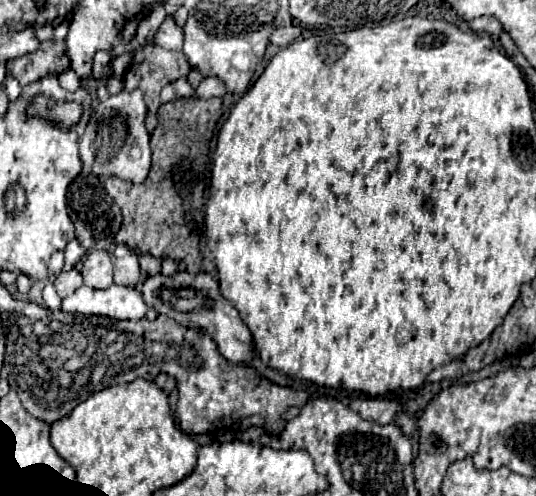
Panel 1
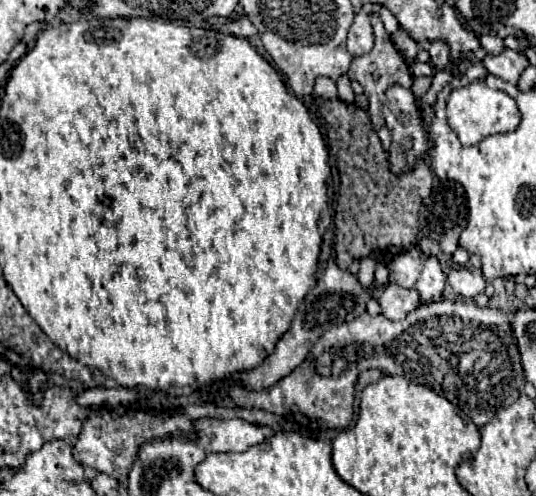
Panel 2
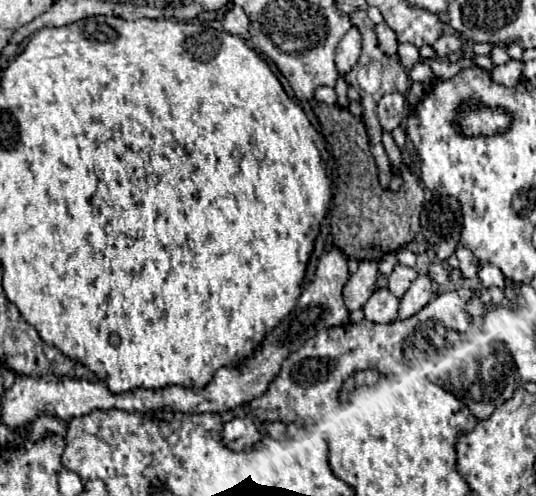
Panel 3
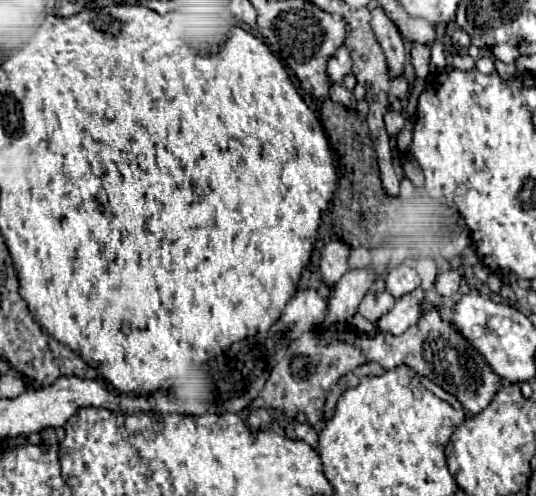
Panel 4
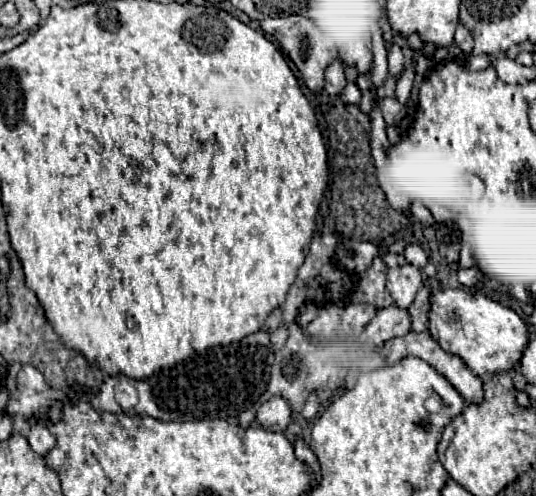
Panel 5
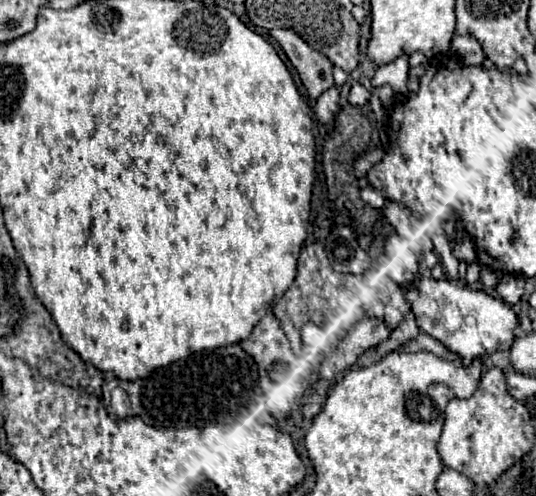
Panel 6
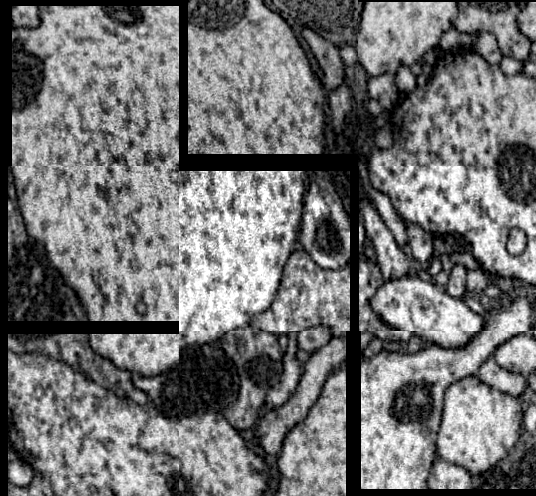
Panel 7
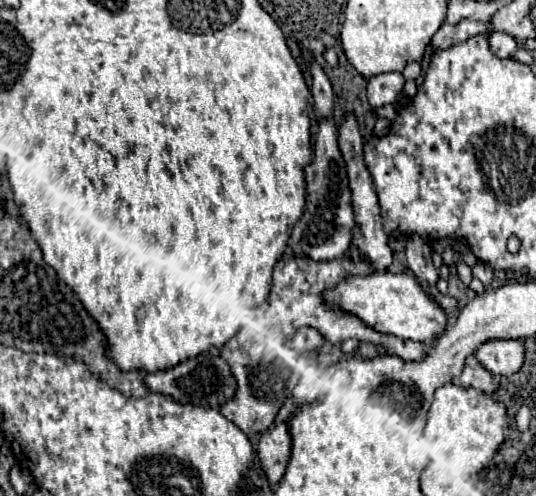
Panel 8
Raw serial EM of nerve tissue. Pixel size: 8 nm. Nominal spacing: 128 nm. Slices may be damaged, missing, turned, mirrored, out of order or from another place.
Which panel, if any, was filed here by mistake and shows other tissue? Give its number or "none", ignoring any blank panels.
none

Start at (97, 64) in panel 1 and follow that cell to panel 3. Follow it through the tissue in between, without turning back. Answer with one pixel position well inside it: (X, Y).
(447, 44)

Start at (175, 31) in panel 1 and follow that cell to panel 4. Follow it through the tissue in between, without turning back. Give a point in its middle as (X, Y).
(340, 66)

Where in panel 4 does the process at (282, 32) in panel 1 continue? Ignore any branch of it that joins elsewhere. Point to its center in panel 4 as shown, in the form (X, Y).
(243, 10)

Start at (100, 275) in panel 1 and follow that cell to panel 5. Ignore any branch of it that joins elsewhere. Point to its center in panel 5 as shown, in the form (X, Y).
(395, 322)

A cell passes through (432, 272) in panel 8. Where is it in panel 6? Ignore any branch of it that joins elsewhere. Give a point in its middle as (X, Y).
(403, 219)

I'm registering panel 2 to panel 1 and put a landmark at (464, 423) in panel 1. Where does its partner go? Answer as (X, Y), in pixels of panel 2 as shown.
(71, 423)

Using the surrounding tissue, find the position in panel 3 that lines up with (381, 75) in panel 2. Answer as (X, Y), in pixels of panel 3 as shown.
(377, 78)

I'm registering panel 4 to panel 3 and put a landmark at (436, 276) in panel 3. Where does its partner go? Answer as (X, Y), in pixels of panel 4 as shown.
(440, 273)

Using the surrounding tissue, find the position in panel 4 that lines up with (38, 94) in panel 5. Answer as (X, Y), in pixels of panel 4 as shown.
(38, 94)

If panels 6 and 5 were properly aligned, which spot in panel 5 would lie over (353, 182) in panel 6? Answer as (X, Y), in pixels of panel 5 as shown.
(358, 176)

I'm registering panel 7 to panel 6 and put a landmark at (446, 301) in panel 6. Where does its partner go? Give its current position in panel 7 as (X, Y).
(443, 308)

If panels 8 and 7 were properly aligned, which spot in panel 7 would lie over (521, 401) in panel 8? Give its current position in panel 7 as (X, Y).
(528, 397)

